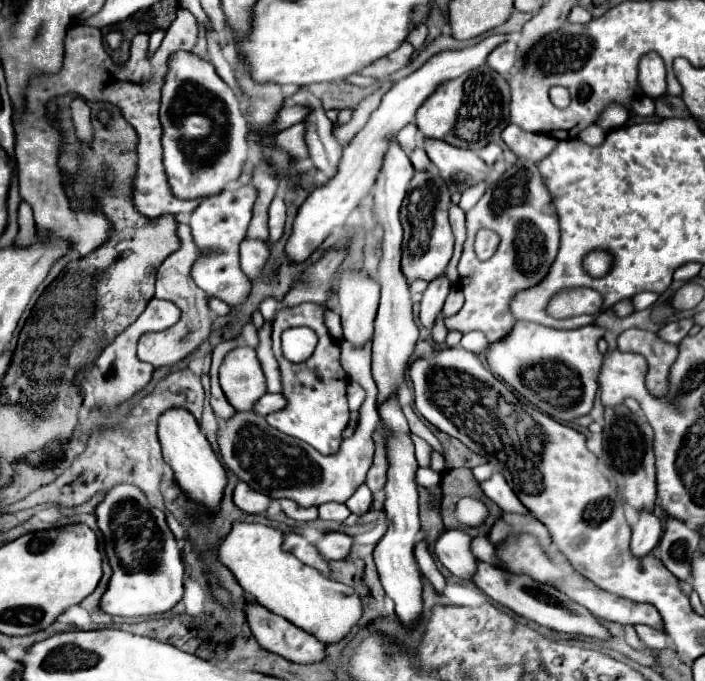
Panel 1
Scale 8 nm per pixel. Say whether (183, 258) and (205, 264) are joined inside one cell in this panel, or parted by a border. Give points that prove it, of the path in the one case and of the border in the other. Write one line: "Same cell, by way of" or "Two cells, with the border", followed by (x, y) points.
Two cells, with the border (187, 220), (195, 246), (200, 250), (200, 256), (194, 261), (190, 273), (194, 283), (203, 292), (206, 292), (208, 297)

